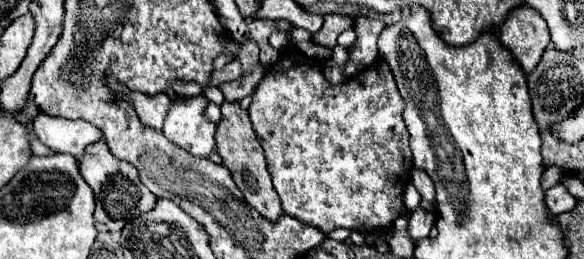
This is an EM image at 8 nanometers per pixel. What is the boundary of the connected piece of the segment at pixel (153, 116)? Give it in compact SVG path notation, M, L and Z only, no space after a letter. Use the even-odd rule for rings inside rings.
M107 75L105 79L107 79L107 87L113 89L113 93L117 93L117 99L125 99L135 107L139 119L145 125L149 125L153 129L163 127L163 121L169 111L169 97L167 95L149 97L149 95L143 95L141 91L131 91L131 89L123 87L113 75Z

